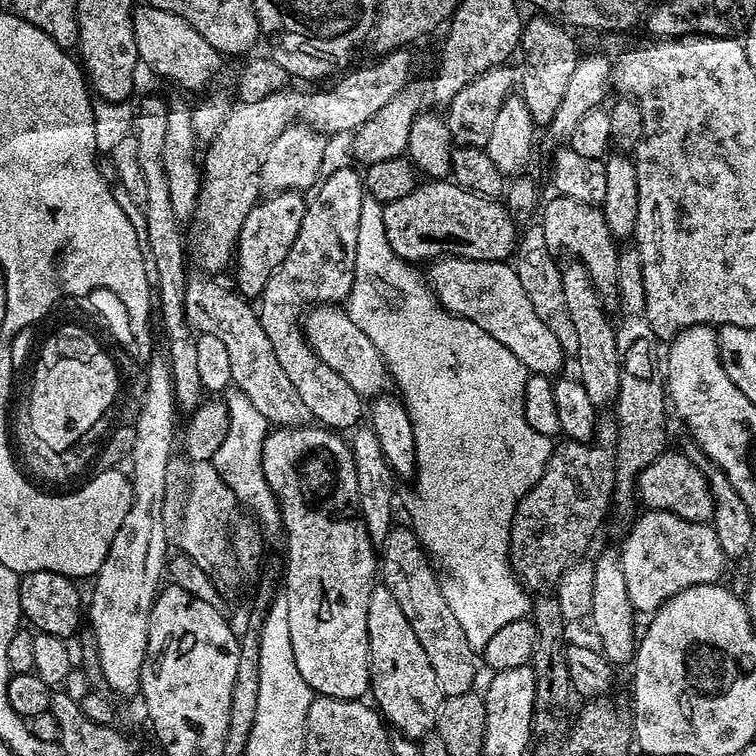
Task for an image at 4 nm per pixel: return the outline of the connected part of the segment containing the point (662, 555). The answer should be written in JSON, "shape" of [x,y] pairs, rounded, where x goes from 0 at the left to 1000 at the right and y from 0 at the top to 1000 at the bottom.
{"shape":[[[853,676],[840,684],[836,700],[825,714],[825,726],[819,726],[820,747],[828,765],[828,780],[833,786],[833,796],[843,811],[868,811],[886,791],[892,791],[902,780],[917,778],[925,772],[946,772],[958,757],[960,737],[951,721],[950,706],[940,692],[925,693],[909,689],[892,679],[873,676]]]}

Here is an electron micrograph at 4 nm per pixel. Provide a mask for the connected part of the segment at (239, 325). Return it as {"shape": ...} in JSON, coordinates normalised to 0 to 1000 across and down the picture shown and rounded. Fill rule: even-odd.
{"shape":[[[286,368],[250,369],[243,381],[243,403],[249,429],[261,440],[282,444],[299,458],[304,468],[304,495],[307,508],[320,521],[325,521],[341,548],[352,553],[356,562],[373,566],[401,566],[414,560],[410,542],[405,542],[405,532],[389,516],[389,509],[373,489],[362,470],[362,458],[357,458],[357,447],[352,447],[352,437],[347,437],[340,409],[333,407],[327,396],[306,380],[295,381]]]}

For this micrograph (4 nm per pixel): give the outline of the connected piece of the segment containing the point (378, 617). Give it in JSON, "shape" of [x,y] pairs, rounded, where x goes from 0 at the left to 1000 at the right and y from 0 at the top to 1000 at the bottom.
{"shape":[[[507,770],[493,778],[489,802],[484,802],[484,839],[489,860],[487,880],[492,888],[489,921],[504,948],[520,964],[524,962],[530,975],[541,979],[554,981],[573,972],[582,956],[582,935],[590,922],[579,907],[569,870],[563,870],[563,860],[558,860],[558,849],[548,840],[548,828],[537,823],[537,812],[532,812],[521,786],[511,780]]]}

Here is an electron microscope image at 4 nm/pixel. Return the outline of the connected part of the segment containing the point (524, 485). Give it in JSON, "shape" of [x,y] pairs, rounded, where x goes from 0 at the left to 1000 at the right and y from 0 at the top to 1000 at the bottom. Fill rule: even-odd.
{"shape":[[[483,258],[479,267],[479,283],[474,283],[474,331],[471,332],[471,352],[468,354],[468,378],[458,398],[458,411],[460,419],[468,426],[468,431],[474,431],[474,437],[479,437],[479,442],[484,442],[484,447],[489,447],[489,452],[495,452],[495,458],[507,468],[508,480],[513,483],[517,501],[521,508],[529,512],[530,520],[528,519],[528,522],[532,525],[534,538],[540,542],[542,558],[548,563],[548,590],[550,591],[548,635],[549,639],[556,639],[556,667],[561,671],[561,679],[556,683],[561,694],[553,698],[556,717],[567,731],[575,735],[577,730],[578,737],[575,735],[575,739],[579,746],[579,739],[582,739],[583,747],[581,746],[581,750],[585,754],[587,750],[593,759],[593,763],[589,759],[585,767],[590,796],[595,802],[595,807],[601,807],[601,817],[606,817],[611,833],[616,833],[616,844],[622,844],[622,854],[638,860],[643,854],[643,849],[648,849],[648,844],[653,844],[653,839],[659,839],[659,833],[664,833],[664,828],[669,828],[669,823],[692,820],[700,813],[700,784],[693,774],[683,766],[675,739],[677,688],[683,683],[683,668],[714,636],[720,618],[730,603],[733,587],[726,578],[712,574],[712,569],[706,569],[701,563],[701,558],[696,558],[693,552],[693,512],[701,496],[698,488],[690,479],[685,479],[685,474],[680,474],[680,468],[675,468],[675,463],[669,463],[669,458],[664,458],[664,452],[648,447],[648,442],[643,442],[643,437],[638,437],[638,431],[622,426],[615,418],[599,418],[597,413],[582,405],[582,398],[577,396],[570,380],[562,372],[560,376],[540,356],[544,353],[524,339],[521,331],[516,331],[516,320],[511,320],[511,299],[505,294],[507,282],[508,271],[499,267],[493,259]]]}

